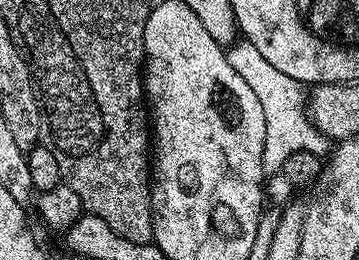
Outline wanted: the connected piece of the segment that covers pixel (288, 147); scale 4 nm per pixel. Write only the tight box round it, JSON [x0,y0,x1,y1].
[225,40,329,175]

